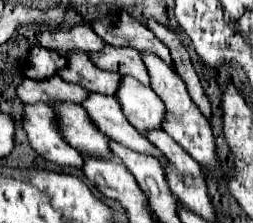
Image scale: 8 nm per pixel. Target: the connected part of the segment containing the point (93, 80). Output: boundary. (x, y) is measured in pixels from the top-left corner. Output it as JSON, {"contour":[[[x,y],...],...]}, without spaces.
{"contour":[[[71,51],[65,53],[67,65],[57,71],[57,75],[69,83],[77,83],[87,91],[115,95],[115,85],[119,85],[119,75],[111,71],[103,71],[91,63],[87,53]]]}

